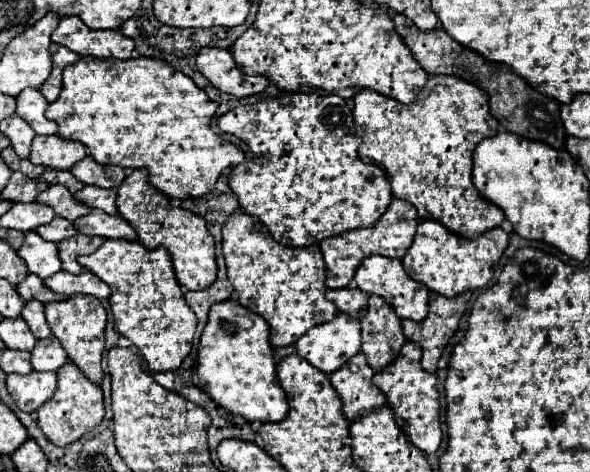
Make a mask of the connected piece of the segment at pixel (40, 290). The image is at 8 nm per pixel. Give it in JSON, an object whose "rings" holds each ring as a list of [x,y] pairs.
{"rings":[[[28,275],[24,281],[20,281],[16,285],[16,291],[20,293],[20,297],[24,301],[30,301],[30,299],[38,299],[40,303],[52,303],[52,301],[64,301],[66,297],[64,295],[58,295],[58,293],[52,293],[50,289],[44,287],[42,279],[36,277],[36,275]]]}

